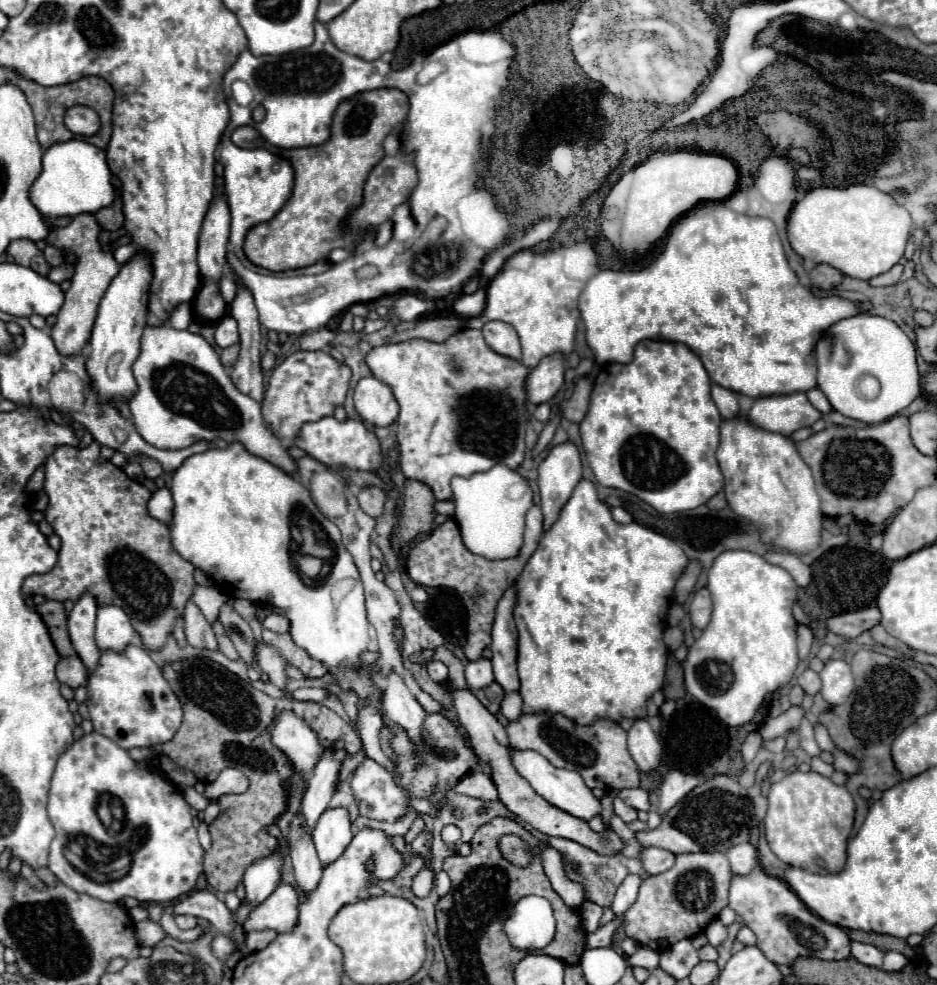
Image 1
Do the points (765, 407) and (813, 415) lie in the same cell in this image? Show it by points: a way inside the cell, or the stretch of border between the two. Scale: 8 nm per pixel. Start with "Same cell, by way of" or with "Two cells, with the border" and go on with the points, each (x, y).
Same cell, by way of (808, 410)

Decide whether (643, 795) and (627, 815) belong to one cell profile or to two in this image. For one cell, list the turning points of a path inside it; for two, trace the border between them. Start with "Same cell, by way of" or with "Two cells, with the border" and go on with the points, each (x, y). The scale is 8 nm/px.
Two cells, with the border (617, 797), (621, 798), (621, 800), (623, 800), (625, 804), (632, 806), (635, 810), (638, 811)

